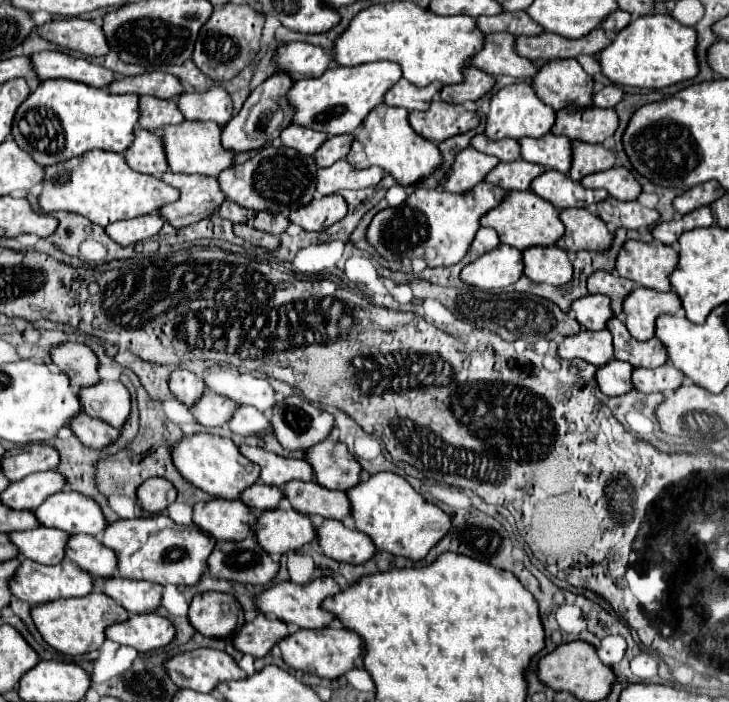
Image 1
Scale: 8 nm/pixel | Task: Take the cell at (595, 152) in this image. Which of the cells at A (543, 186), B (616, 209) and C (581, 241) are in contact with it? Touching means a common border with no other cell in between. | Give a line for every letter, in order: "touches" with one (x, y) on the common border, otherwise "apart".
A: touches (572, 178)
B: apart
C: apart

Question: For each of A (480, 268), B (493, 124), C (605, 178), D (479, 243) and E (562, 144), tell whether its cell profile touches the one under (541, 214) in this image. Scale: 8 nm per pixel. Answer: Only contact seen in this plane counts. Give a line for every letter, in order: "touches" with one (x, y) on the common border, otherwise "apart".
A: touches (511, 246)
B: apart
C: apart
D: touches (494, 229)
E: apart

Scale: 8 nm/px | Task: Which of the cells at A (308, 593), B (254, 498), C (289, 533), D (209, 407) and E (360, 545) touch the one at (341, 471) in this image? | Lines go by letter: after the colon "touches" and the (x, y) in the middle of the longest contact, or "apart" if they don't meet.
A: apart
B: apart
C: apart
D: apart
E: apart

